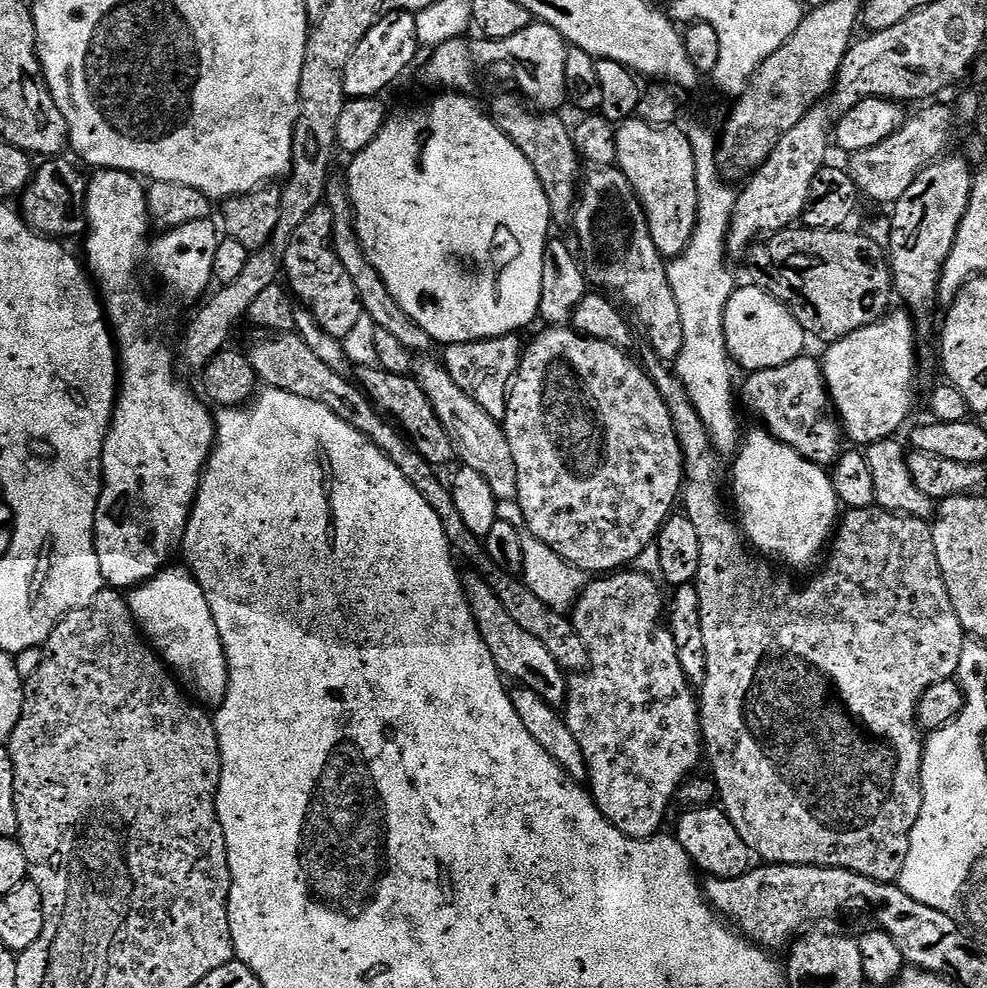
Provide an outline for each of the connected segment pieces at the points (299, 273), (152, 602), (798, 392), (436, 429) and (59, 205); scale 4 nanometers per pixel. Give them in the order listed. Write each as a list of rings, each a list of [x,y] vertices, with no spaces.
[[[327,206],[310,210],[302,226],[294,230],[282,261],[282,272],[286,280],[288,276],[286,284],[291,295],[314,314],[318,326],[322,326],[326,334],[347,341],[348,335],[362,321],[364,307],[358,298],[358,290],[354,290],[354,282],[350,282],[350,274],[346,274],[346,266],[342,266],[336,253],[334,221]]]
[[[187,567],[165,568],[145,584],[137,584],[127,593],[126,599],[128,609],[132,611],[132,617],[136,619],[149,645],[186,688],[188,683],[187,691],[201,705],[212,710],[219,708],[228,689],[228,659],[218,626],[214,624],[214,614],[210,614],[210,602],[206,602],[202,586],[198,586]]]
[[[801,354],[782,366],[767,368],[761,372],[751,373],[744,384],[744,400],[748,408],[761,420],[763,427],[771,432],[777,440],[788,444],[795,452],[805,456],[812,464],[831,466],[841,454],[842,445],[846,436],[838,419],[838,413],[832,407],[832,396],[828,392],[828,383],[824,381],[824,370],[819,359],[809,354]]]
[[[379,366],[371,367],[358,369],[357,377],[355,376],[369,400],[385,417],[395,421],[400,432],[416,447],[418,454],[426,458],[426,462],[433,466],[453,463],[456,460],[454,442],[450,442],[450,434],[446,434],[446,426],[442,426],[442,422],[438,420],[438,414],[434,412],[434,406],[430,404],[430,398],[426,398],[422,386],[418,386],[418,382],[411,375],[390,374]]]
[[[48,158],[44,164],[35,169],[34,175],[28,181],[27,188],[18,197],[18,211],[24,221],[35,232],[49,238],[64,238],[60,236],[76,236],[85,231],[88,226],[88,181],[84,176],[85,169],[79,163],[71,164],[65,158]]]

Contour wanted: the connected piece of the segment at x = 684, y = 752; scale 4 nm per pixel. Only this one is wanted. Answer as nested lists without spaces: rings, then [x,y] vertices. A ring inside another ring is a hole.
[[[617,570],[593,580],[596,580],[593,584],[592,581],[585,583],[570,612],[572,625],[578,630],[582,642],[586,642],[588,647],[588,666],[583,672],[567,677],[568,698],[562,715],[570,726],[570,734],[574,734],[578,746],[582,746],[582,758],[586,758],[586,766],[588,767],[586,784],[591,791],[592,801],[598,806],[600,813],[615,828],[622,830],[622,834],[626,834],[635,840],[648,840],[663,829],[660,827],[664,824],[664,815],[669,815],[672,806],[672,795],[678,790],[680,783],[687,780],[699,769],[696,767],[699,766],[700,760],[702,764],[705,751],[704,737],[700,730],[698,692],[686,678],[686,674],[682,670],[682,662],[678,662],[678,648],[674,646],[672,631],[668,629],[666,623],[666,596],[660,593],[660,588],[656,585],[657,581],[639,570]]]

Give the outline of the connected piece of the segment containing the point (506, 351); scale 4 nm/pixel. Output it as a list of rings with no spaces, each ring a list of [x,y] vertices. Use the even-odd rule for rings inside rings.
[[[519,335],[499,336],[493,340],[475,340],[474,342],[458,342],[449,344],[443,349],[442,363],[445,370],[490,414],[490,418],[503,421],[508,409],[508,394],[520,371],[522,359],[522,344],[520,348]]]

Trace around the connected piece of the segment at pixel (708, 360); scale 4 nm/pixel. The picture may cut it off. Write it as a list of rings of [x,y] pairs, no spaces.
[[[701,190],[696,211],[696,223],[700,228],[694,226],[688,249],[667,265],[668,281],[682,314],[684,339],[682,350],[674,362],[674,371],[683,382],[692,405],[698,410],[716,454],[728,456],[727,458],[739,451],[744,437],[744,432],[736,421],[736,408],[732,405],[733,365],[730,363],[728,343],[724,337],[724,311],[738,287],[738,281],[728,269],[728,231],[735,209],[736,201],[731,195],[728,197],[724,192]]]

